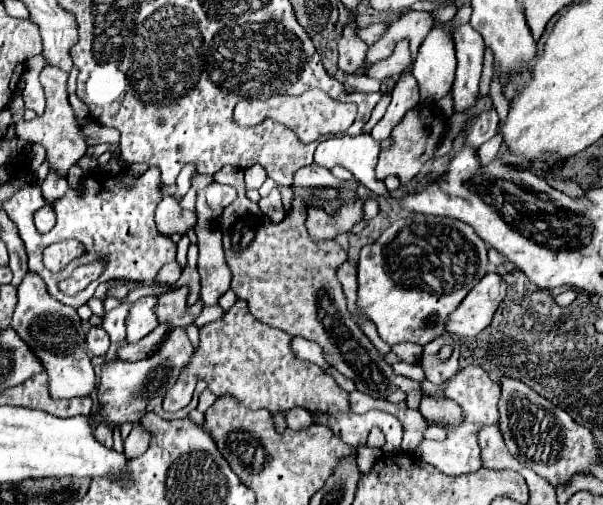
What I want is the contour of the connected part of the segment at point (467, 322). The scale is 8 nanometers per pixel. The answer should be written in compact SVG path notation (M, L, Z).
M488 272L450 314L446 330L456 336L476 336L490 324L504 296L506 282L500 278L500 274Z

